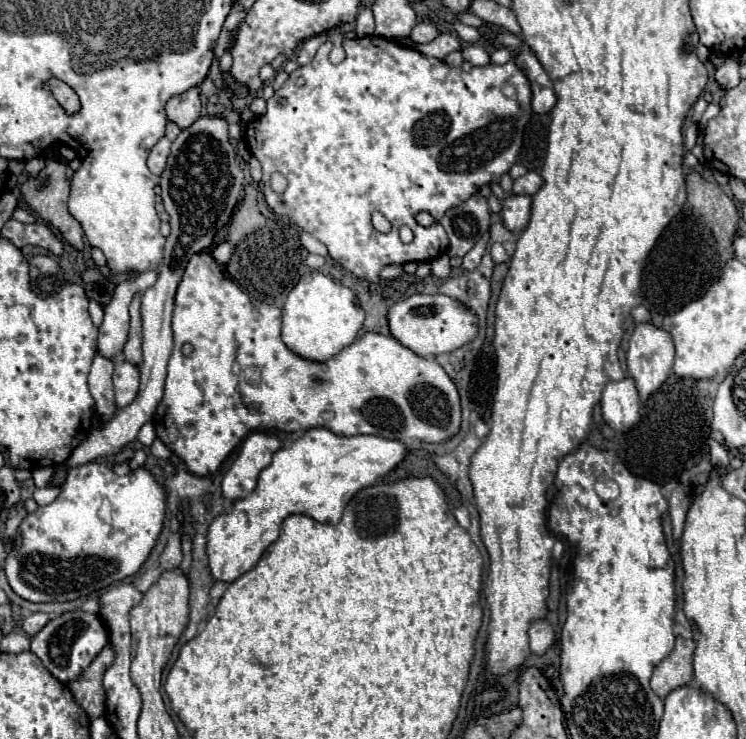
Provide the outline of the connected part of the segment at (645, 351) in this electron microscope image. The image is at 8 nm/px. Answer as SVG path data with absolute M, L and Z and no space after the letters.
M652 323L636 325L636 329L634 329L632 337L630 337L626 363L628 363L628 375L634 379L640 399L646 401L650 397L650 393L654 393L668 379L668 375L672 371L672 365L674 365L674 343L672 343L670 335L666 335L666 331L662 331L660 327L652 325Z

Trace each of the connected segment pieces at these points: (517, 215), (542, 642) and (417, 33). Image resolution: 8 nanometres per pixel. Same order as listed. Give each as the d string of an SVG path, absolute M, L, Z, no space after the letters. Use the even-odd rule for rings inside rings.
M508 195L502 201L502 213L500 213L504 227L514 235L522 233L530 221L530 205L532 197L528 195Z
M544 619L534 621L528 635L530 635L530 649L536 655L544 655L548 651L548 647L554 643L554 631L548 625L548 621L544 621Z
M420 21L420 23L412 29L410 39L412 39L414 43L430 43L436 35L438 35L438 29L436 29L434 25L430 25L430 23L426 23L426 21Z

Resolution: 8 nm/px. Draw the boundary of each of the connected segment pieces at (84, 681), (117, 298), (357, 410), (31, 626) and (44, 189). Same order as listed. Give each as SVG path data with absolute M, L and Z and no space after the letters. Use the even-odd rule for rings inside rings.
M106 645L98 657L82 671L82 675L68 685L68 689L72 691L76 703L88 713L90 719L102 717L104 715L104 687L102 687L102 675L106 671L106 667L110 667L110 663L114 661L114 651L110 645Z
M146 271L134 279L120 281L108 301L104 305L104 319L100 325L100 335L98 335L98 351L102 355L114 355L118 357L126 339L128 339L128 305L136 293L144 293L148 287L152 287L156 281L154 271Z
M196 253L188 261L184 277L176 289L172 317L174 349L168 361L166 391L153 419L157 437L186 463L188 471L196 475L216 473L226 455L254 431L276 429L292 433L324 427L336 435L382 435L386 439L416 437L426 443L446 441L458 433L460 397L446 371L434 359L424 359L412 353L394 337L364 333L326 363L316 363L296 355L284 345L280 337L280 319L282 311L274 305L262 303L260 309L254 309L250 297L224 277L222 267L218 271L218 263L210 253ZM184 343L192 345L190 355L182 353ZM235 365L248 369L241 369L236 375Z
M32 613L32 615L28 615L28 617L22 621L22 629L24 629L26 635L32 637L32 635L36 635L48 621L50 621L48 613Z
M48 161L46 167L36 175L36 177L30 177L22 183L22 197L26 201L26 205L38 213L44 221L48 221L50 225L54 225L60 235L64 237L64 241L68 245L72 245L74 249L82 249L84 241L82 241L82 227L78 225L78 221L68 213L68 207L66 207L66 201L68 201L68 193L70 193L70 177L72 177L72 171L66 163L60 163L60 161Z

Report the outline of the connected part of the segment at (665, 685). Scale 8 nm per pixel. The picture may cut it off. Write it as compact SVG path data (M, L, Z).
M676 637L674 651L654 669L652 675L652 691L664 699L670 691L684 687L692 681L694 669L692 669L692 657L694 657L696 643L690 639Z

